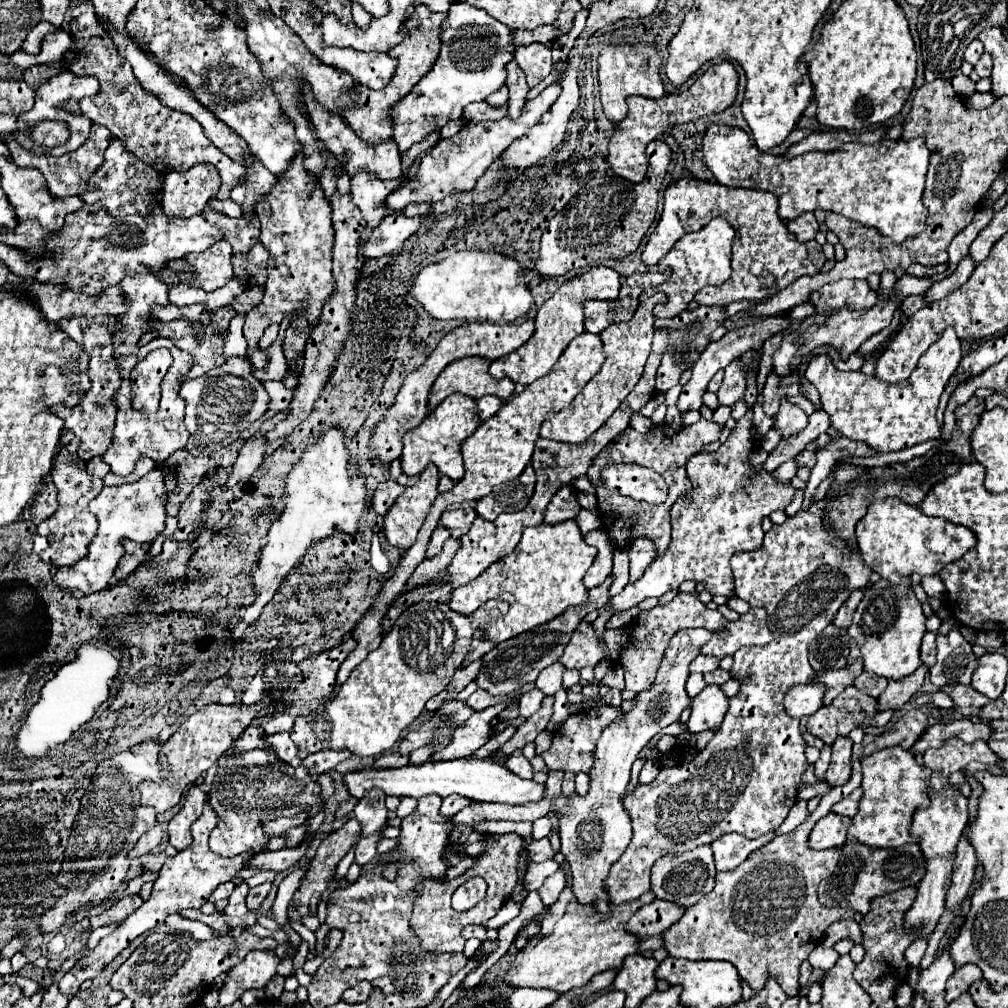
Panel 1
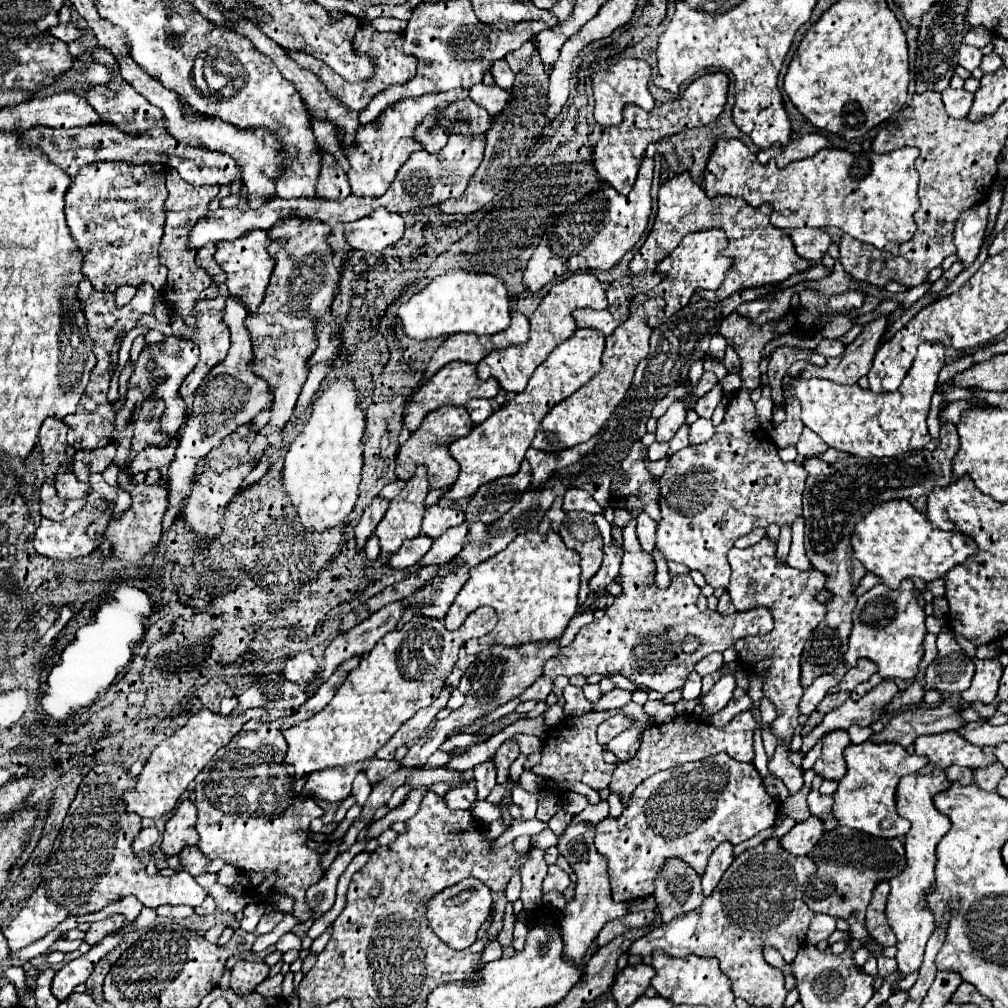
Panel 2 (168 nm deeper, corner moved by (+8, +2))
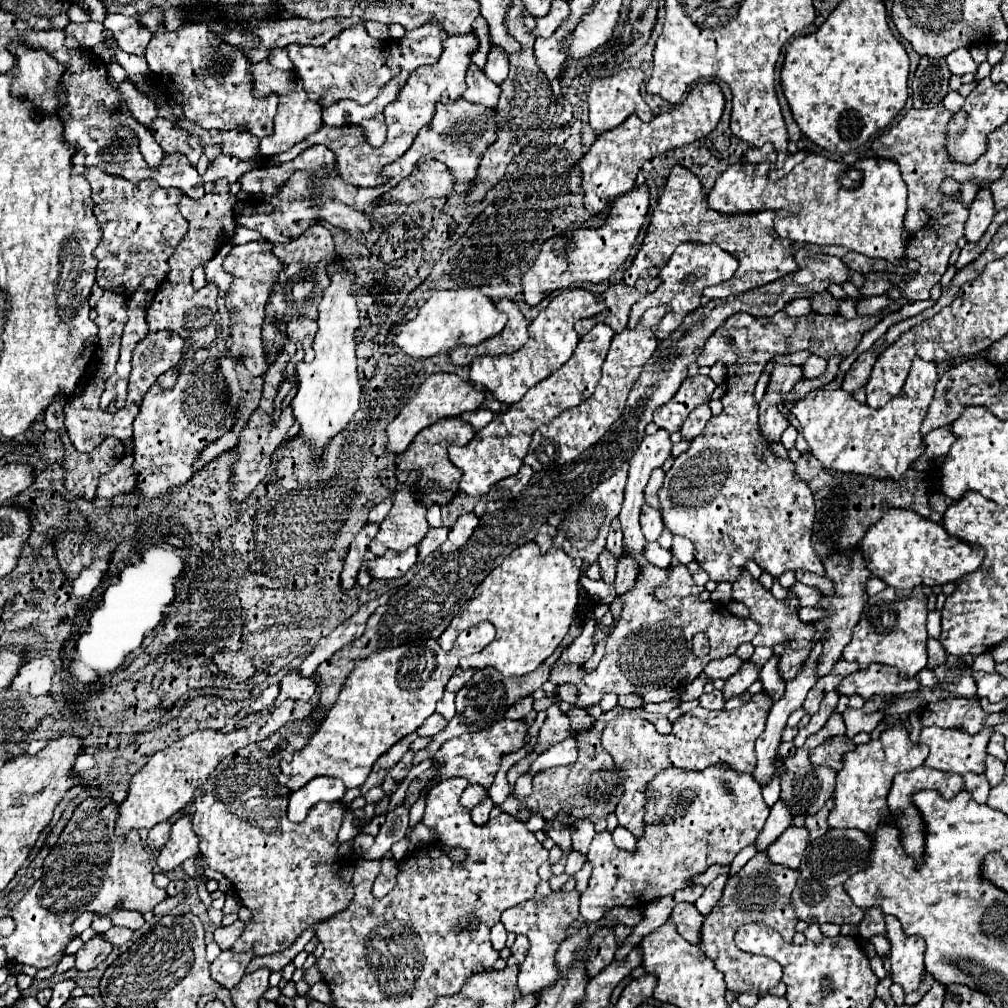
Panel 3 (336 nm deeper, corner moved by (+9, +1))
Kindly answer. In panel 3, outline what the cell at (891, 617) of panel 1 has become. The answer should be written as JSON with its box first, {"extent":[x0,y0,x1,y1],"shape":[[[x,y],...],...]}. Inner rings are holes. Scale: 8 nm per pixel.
{"extent":[842,587,926,677],"shape":[[[886,587],[882,593],[870,597],[862,611],[860,623],[854,627],[852,641],[846,645],[842,659],[856,661],[860,669],[866,669],[870,663],[882,663],[896,667],[902,677],[914,677],[926,667],[926,601],[918,595],[920,587],[914,589],[912,597],[898,599],[892,587]]]}

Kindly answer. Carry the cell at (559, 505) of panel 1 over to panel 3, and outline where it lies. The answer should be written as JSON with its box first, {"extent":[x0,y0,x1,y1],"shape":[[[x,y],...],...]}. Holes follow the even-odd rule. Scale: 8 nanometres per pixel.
{"extent":[534,525,556,553],"shape":[[[542,525],[542,527],[540,527],[540,531],[538,531],[538,535],[534,537],[534,541],[538,543],[538,547],[540,547],[540,551],[542,551],[542,553],[546,553],[546,551],[548,551],[548,547],[552,545],[554,533],[556,533],[556,529],[554,529],[554,527],[550,527],[550,525]]]}

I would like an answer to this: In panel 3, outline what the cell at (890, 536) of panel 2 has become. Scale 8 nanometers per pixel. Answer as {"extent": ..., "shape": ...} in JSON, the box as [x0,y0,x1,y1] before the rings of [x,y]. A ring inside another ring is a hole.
{"extent":[860,509,984,595],"shape":[[[912,509],[886,511],[878,523],[870,525],[860,547],[872,575],[904,595],[918,585],[934,587],[952,583],[976,571],[984,559],[984,549],[980,545],[954,539],[940,523],[924,519]]]}

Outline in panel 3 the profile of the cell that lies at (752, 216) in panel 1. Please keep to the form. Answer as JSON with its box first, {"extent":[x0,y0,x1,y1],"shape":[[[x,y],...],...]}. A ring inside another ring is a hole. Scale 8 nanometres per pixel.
{"extent":[624,165,798,299],"shape":[[[674,165],[666,179],[664,195],[660,197],[656,209],[652,211],[650,225],[638,255],[634,257],[632,265],[624,271],[624,283],[634,285],[640,277],[654,279],[662,271],[662,267],[672,257],[674,249],[680,243],[696,241],[696,243],[716,243],[720,249],[728,251],[732,257],[738,259],[738,273],[722,283],[704,289],[708,299],[726,299],[728,295],[738,295],[766,283],[772,283],[788,273],[794,273],[798,265],[794,263],[794,247],[790,239],[778,237],[774,231],[776,211],[762,211],[762,213],[744,213],[744,215],[722,215],[708,207],[704,201],[704,191],[694,173],[690,173],[682,165]]]}

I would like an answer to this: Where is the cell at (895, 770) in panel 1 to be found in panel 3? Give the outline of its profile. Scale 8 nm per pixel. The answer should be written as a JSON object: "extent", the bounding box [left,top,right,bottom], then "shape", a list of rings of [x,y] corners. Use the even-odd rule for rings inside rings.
{"extent":[828,727,928,833],"shape":[[[904,727],[886,729],[880,739],[872,739],[866,745],[858,745],[854,751],[844,755],[842,769],[838,771],[838,783],[834,793],[834,811],[830,811],[828,825],[838,829],[860,829],[866,833],[874,833],[880,819],[890,815],[886,805],[886,797],[896,773],[916,769],[928,757],[928,747],[912,743],[908,731]]]}

